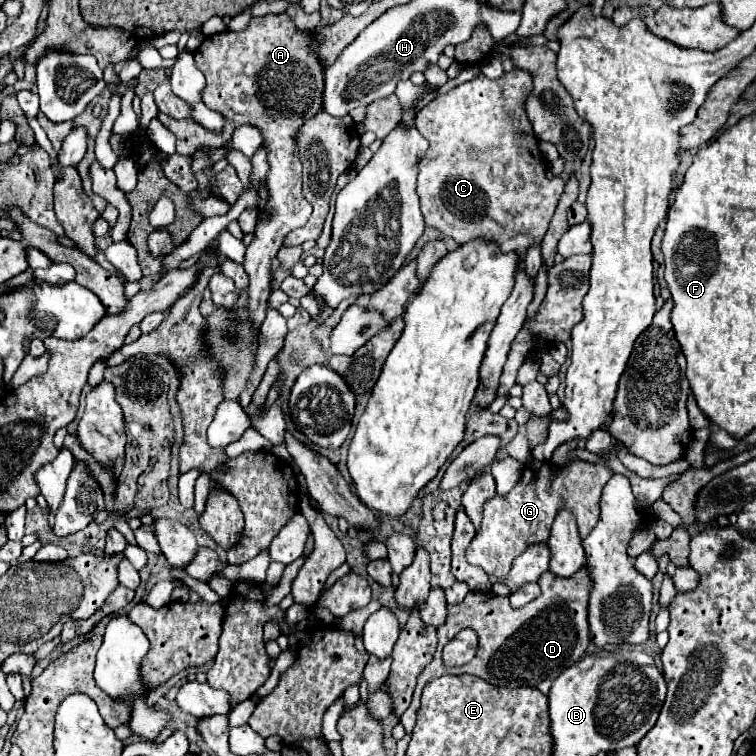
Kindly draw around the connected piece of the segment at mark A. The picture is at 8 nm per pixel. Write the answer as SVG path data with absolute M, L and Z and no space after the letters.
M281 13L281 15L253 17L245 31L221 31L221 33L209 35L195 51L195 63L207 79L207 85L203 89L203 103L209 109L219 111L225 119L231 119L237 127L245 123L259 127L265 137L263 145L269 149L271 171L267 177L267 187L271 189L271 209L275 209L275 217L271 217L271 221L257 223L255 237L251 245L247 247L245 261L243 261L243 267L249 275L249 313L257 327L265 319L265 309L267 309L267 299L269 299L269 281L271 281L271 275L269 275L271 259L281 249L283 237L289 231L303 227L311 215L311 205L301 195L301 161L297 157L297 145L293 139L297 127L309 117L313 117L315 113L319 113L323 107L323 67L309 49L311 39L313 35L299 33L293 25L293 19L287 17L287 13Z

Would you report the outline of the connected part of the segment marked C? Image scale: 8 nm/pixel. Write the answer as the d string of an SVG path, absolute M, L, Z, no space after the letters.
M513 65L513 69L505 71L499 79L479 75L465 81L449 93L437 95L435 101L417 113L415 127L429 141L429 149L419 163L417 177L417 195L421 199L421 211L427 225L439 229L445 237L451 237L457 243L477 237L493 239L499 243L503 253L517 251L521 259L529 245L543 239L565 181L547 177L547 161L525 113L525 101L531 89L531 73Z

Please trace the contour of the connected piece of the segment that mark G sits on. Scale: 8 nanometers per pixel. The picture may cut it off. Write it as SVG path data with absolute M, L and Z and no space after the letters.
M531 459L525 465L521 481L513 487L509 495L495 495L487 501L487 505L483 505L481 529L477 529L475 539L467 547L467 561L471 565L477 565L485 569L489 577L503 581L503 577L507 577L507 573L511 571L511 561L519 557L519 553L523 553L533 543L547 541L551 533L551 523L559 507L565 503L577 517L581 537L585 539L593 531L599 521L601 489L609 481L613 471L603 463L593 465L585 461L575 461L569 463L569 467L553 479L553 483L549 483L549 475L549 463L537 463L535 459Z

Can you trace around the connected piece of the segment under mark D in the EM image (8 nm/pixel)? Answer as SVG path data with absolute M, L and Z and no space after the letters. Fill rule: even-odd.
M581 567L573 577L561 579L551 571L539 577L541 595L527 603L521 609L513 609L508 597L495 597L491 593L467 593L463 603L447 607L447 621L437 629L439 645L433 661L423 669L417 679L413 701L407 711L401 715L401 723L407 733L413 731L421 691L427 681L433 681L443 675L477 675L497 687L537 687L541 681L553 681L563 669L573 665L585 655L585 649L591 643L589 621L587 621L587 601L591 593L589 569ZM471 627L479 637L479 649L471 663L463 667L445 667L441 651L449 639L453 639L461 629Z

